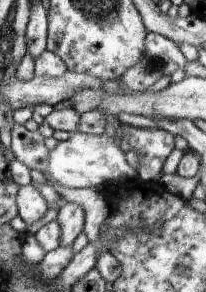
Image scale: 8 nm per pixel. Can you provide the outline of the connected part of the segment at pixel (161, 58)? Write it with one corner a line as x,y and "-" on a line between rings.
149,32
146,35
143,57
119,79
120,85
129,92
148,90
163,75
171,75
188,63
179,45
168,37

